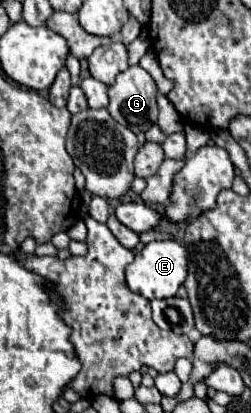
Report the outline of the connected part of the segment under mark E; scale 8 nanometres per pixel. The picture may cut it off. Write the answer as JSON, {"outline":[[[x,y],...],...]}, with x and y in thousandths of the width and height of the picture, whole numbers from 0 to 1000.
{"outline":[[[689,579],[602,584],[562,608],[538,613],[538,632],[506,646],[506,690],[530,709],[570,714],[578,724],[665,724],[689,719],[713,690],[745,671],[745,603]]]}

